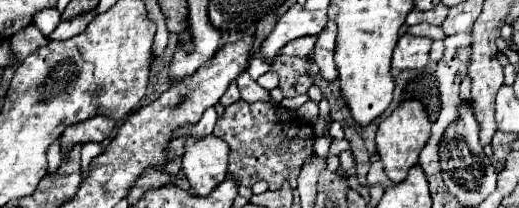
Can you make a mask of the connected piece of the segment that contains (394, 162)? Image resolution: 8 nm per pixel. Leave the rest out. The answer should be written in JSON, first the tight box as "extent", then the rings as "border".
{"extent":[377,99,431,183],"border":[[[409,99],[403,101],[389,117],[385,117],[379,123],[379,131],[377,131],[377,153],[381,155],[381,161],[385,165],[385,173],[393,183],[399,183],[407,177],[407,171],[417,165],[419,161],[419,153],[425,147],[425,143],[431,137],[431,123],[427,119],[427,111],[423,107],[421,101],[417,99]]]}

